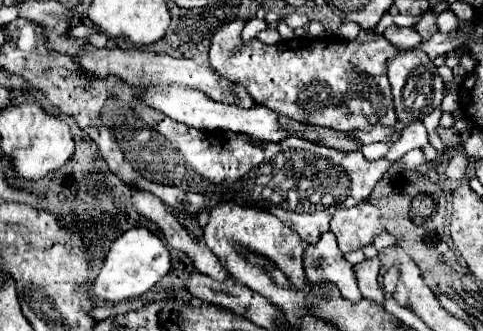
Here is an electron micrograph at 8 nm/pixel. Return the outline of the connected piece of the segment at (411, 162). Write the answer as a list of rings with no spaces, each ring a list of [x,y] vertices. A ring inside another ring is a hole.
[[[414,149],[414,151],[408,151],[408,153],[406,153],[406,155],[400,159],[400,163],[402,163],[404,167],[408,167],[408,169],[416,169],[418,165],[428,165],[433,162],[424,161],[422,151],[420,151],[420,149]]]

